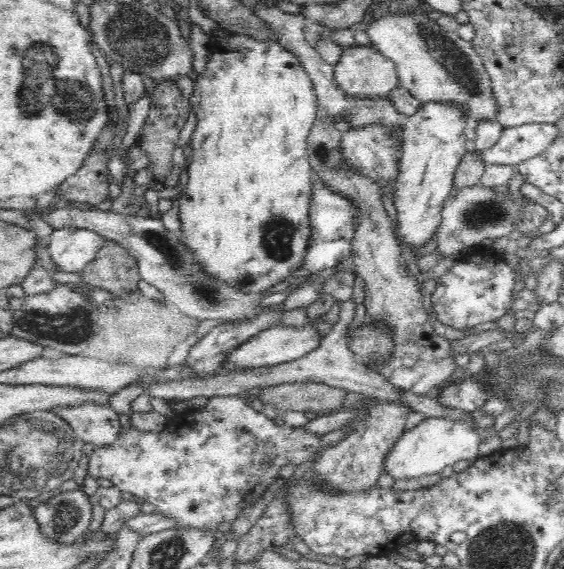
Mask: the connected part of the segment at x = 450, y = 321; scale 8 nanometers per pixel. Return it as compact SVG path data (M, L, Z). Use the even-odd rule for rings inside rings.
M486 250L463 255L451 270L437 279L431 295L433 308L440 324L454 330L467 330L484 322L494 322L510 310L515 275L508 264Z

